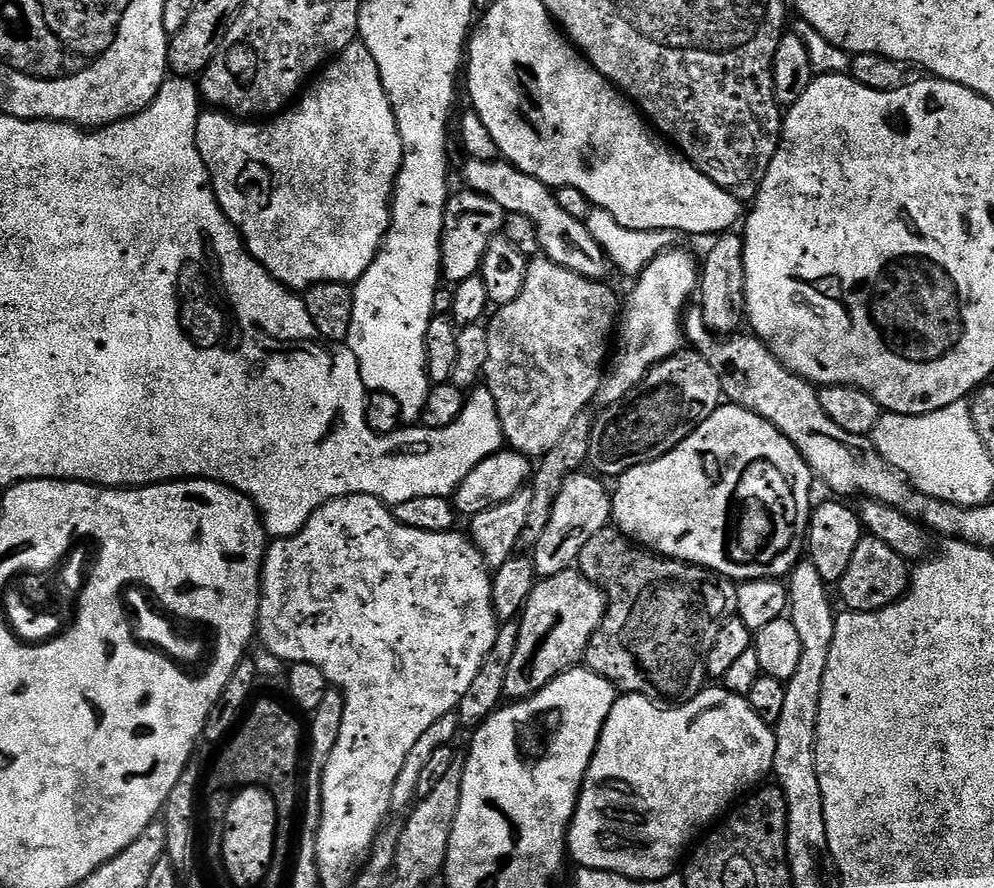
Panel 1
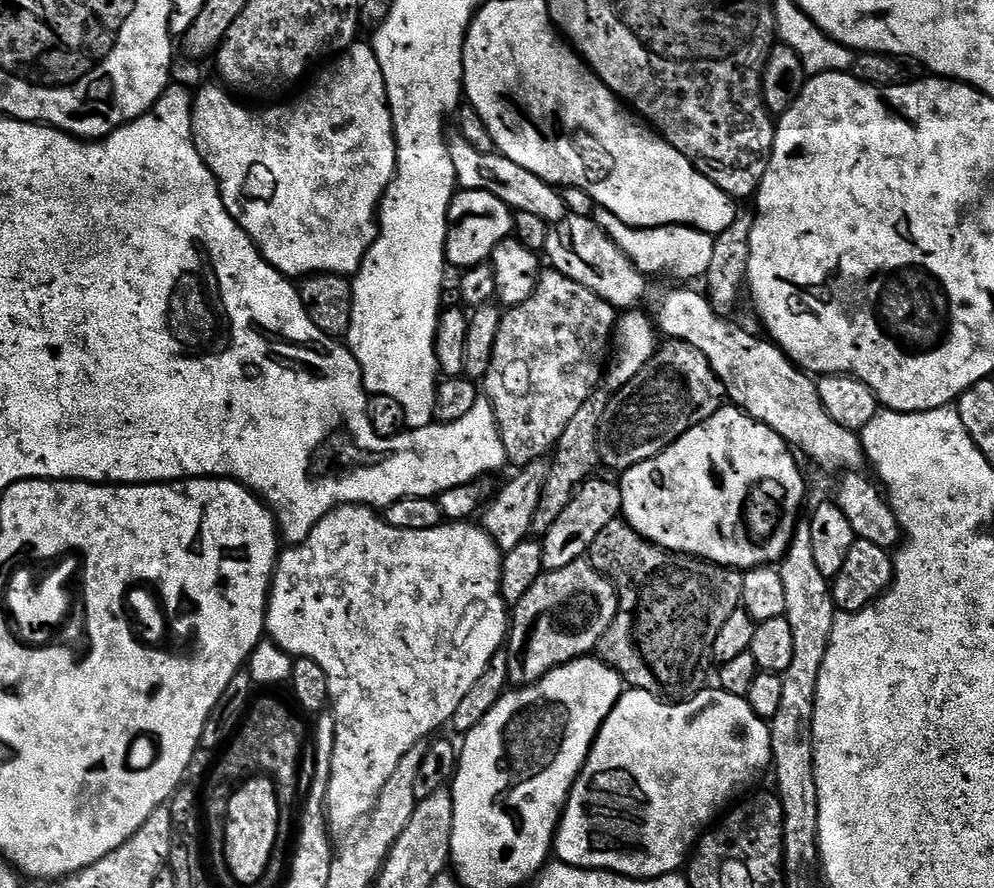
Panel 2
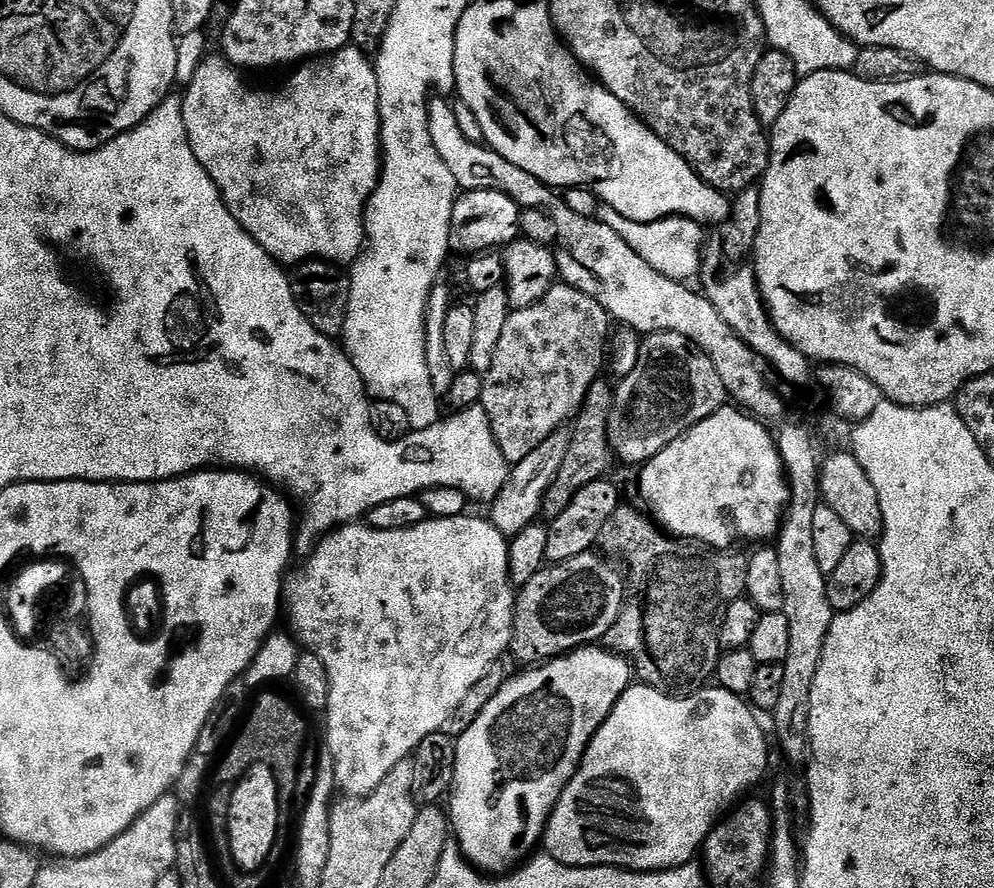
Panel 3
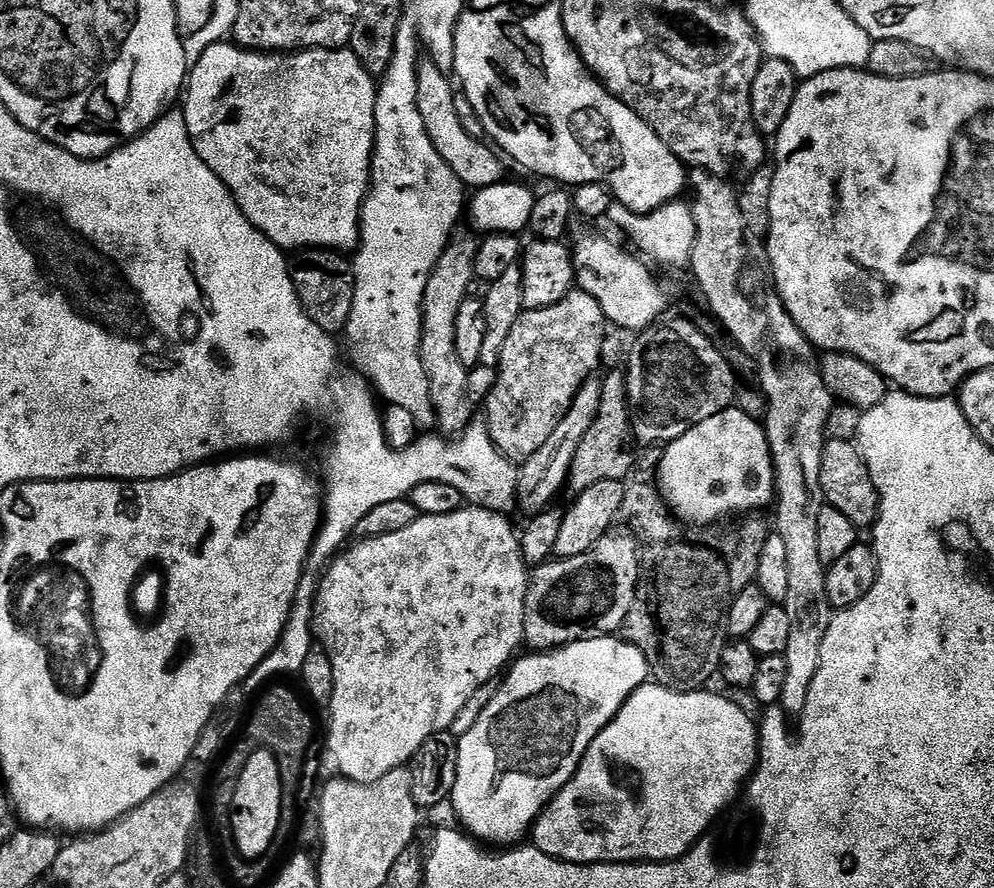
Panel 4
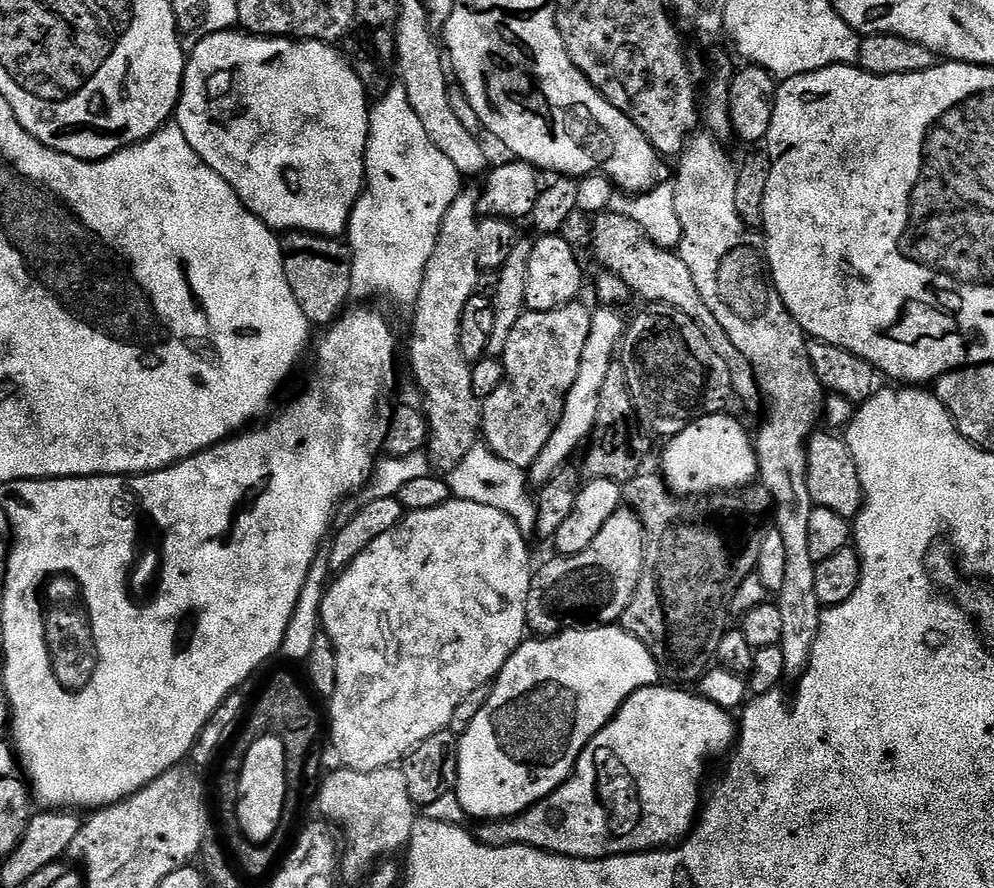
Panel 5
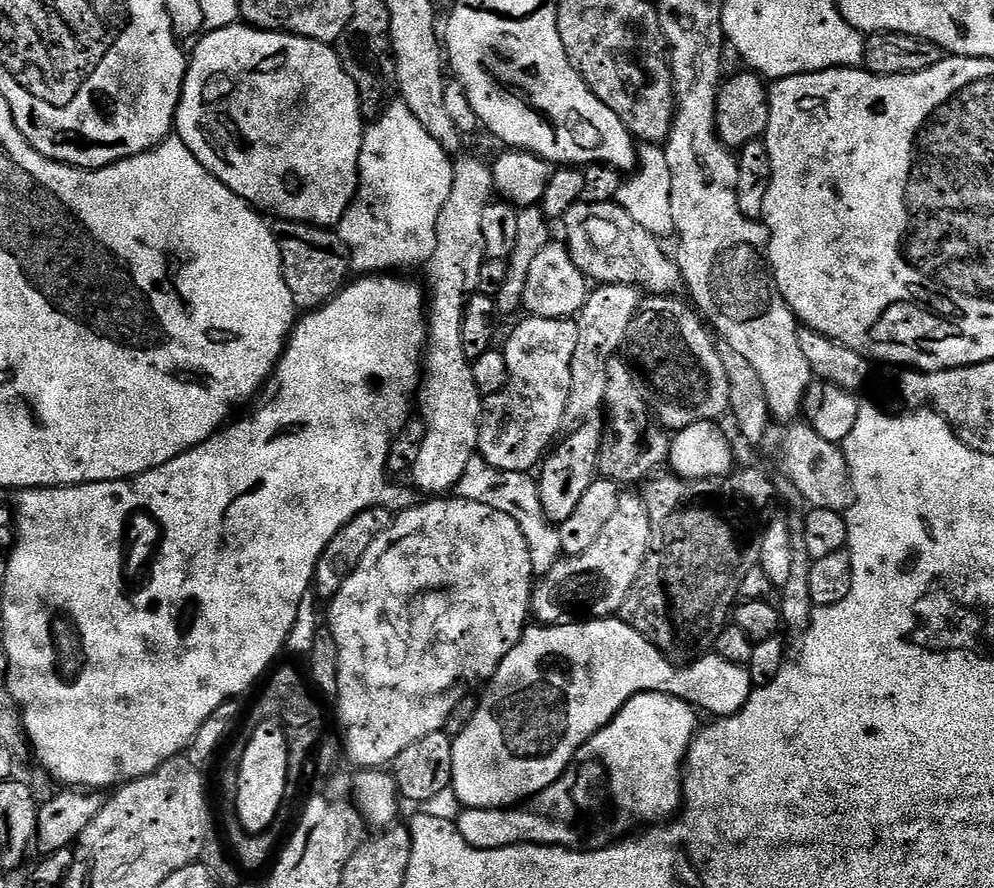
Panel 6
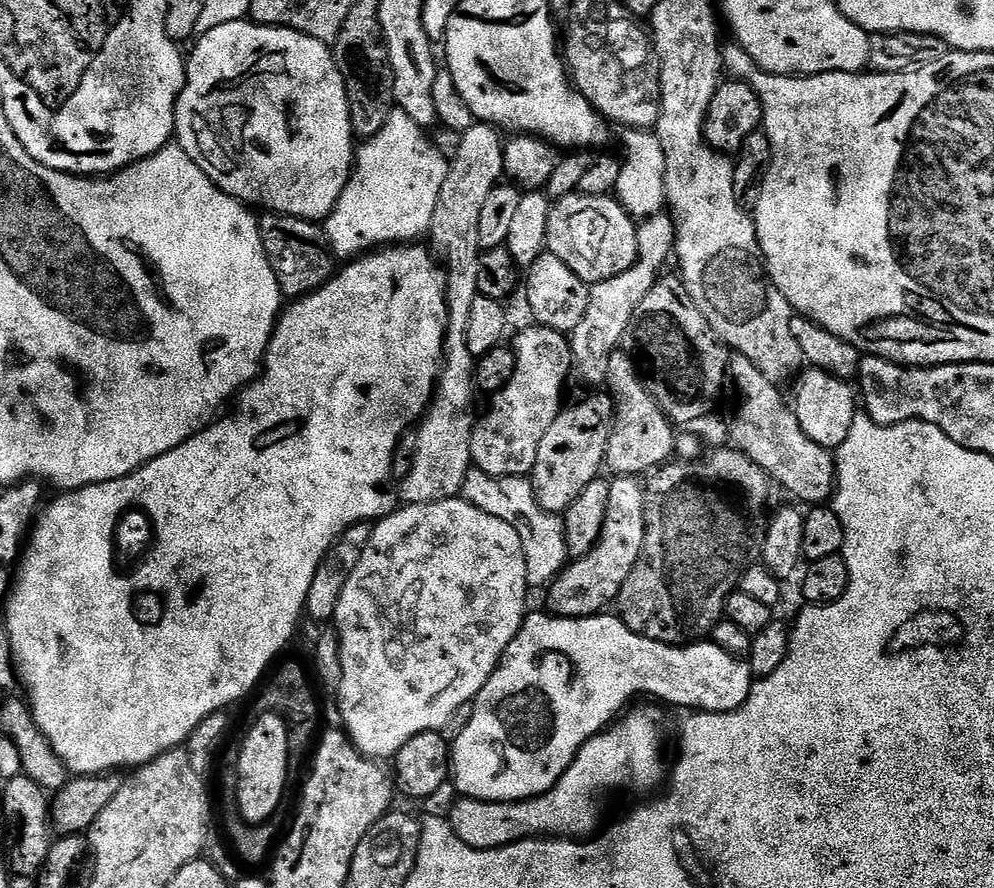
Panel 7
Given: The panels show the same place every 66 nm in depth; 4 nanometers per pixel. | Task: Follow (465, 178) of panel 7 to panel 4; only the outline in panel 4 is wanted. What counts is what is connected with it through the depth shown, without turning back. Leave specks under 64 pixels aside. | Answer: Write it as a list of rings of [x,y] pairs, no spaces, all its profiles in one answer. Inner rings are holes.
[[[453,239],[444,247],[444,252],[438,258],[430,278],[426,282],[426,294],[422,302],[422,336],[420,338],[420,357],[422,358],[422,370],[426,372],[426,378],[430,384],[430,398],[432,399],[432,409],[436,411],[436,423],[439,431],[444,434],[459,434],[473,423],[474,405],[468,399],[466,390],[466,378],[468,369],[462,366],[458,359],[458,352],[454,350],[454,318],[458,316],[458,306],[469,299],[468,287],[474,284],[472,270],[474,268],[474,254],[476,253],[477,241]]]

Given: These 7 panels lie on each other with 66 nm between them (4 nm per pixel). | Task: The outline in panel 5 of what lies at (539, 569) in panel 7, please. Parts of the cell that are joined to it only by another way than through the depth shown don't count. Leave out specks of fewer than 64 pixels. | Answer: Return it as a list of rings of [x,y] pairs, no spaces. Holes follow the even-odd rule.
[[[487,446],[472,448],[470,454],[462,458],[462,462],[450,469],[446,481],[455,499],[482,502],[482,506],[494,506],[494,510],[502,510],[502,514],[516,521],[518,530],[525,534],[535,533],[536,501],[530,491],[530,481],[525,469],[510,466],[510,462],[502,462]]]

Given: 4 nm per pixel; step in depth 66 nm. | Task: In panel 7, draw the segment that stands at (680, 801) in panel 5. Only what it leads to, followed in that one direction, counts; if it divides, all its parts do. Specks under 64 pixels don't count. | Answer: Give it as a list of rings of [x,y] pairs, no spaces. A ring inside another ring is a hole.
[[[631,712],[599,736],[584,743],[560,781],[544,795],[519,802],[476,800],[472,796],[460,798],[450,813],[454,834],[458,834],[458,838],[462,838],[466,846],[479,852],[498,850],[516,844],[519,840],[533,838],[591,837],[601,827],[604,799],[611,792],[616,792],[619,788],[637,788],[644,792],[666,776],[664,728],[660,725],[659,714]]]

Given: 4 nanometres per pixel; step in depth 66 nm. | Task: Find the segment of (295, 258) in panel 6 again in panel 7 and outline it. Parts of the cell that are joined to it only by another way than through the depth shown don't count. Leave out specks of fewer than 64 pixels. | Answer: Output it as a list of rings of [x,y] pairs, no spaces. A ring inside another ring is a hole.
[[[264,214],[259,217],[262,246],[285,297],[299,298],[318,291],[338,271],[338,260],[328,243],[327,231],[319,223],[297,216]]]

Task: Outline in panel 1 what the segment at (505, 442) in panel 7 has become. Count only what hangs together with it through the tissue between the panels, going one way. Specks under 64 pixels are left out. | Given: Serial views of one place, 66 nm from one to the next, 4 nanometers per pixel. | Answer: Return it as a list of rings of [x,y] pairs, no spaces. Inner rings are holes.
[[[547,258],[528,260],[522,294],[514,302],[495,309],[496,317],[487,321],[490,347],[486,354],[483,383],[494,398],[507,447],[529,458],[545,456],[558,446],[570,422],[595,401],[606,375],[606,361],[618,324],[618,300],[607,283],[591,280],[566,270]]]

